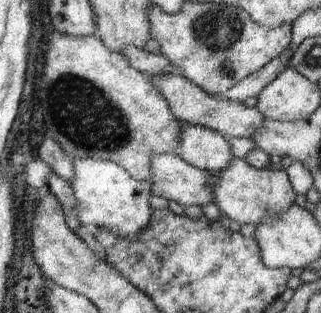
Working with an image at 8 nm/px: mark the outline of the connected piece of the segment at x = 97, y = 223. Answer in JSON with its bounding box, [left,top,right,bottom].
[71,158,153,238]

